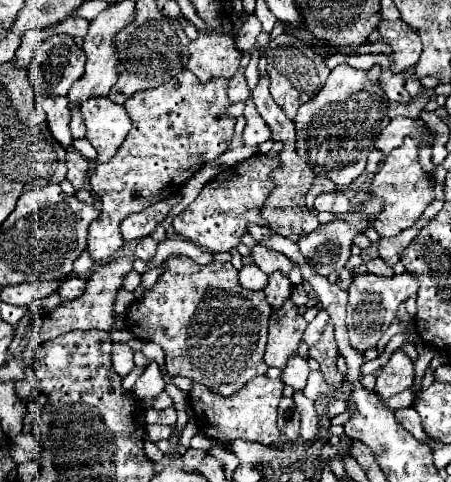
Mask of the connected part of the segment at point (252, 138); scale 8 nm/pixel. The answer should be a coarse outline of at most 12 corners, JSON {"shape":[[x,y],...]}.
{"shape":[[246,100],[244,146],[258,148],[272,138],[268,124]]}

